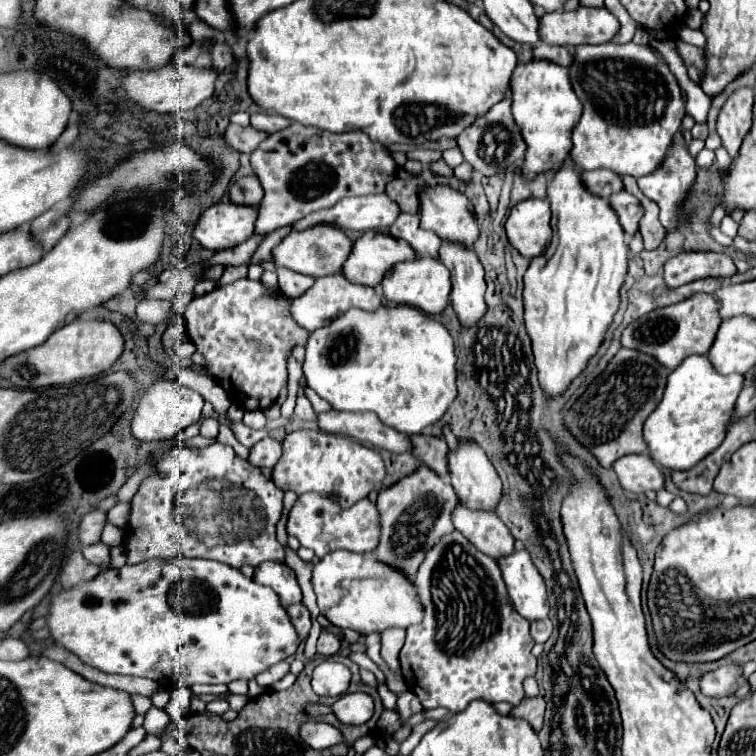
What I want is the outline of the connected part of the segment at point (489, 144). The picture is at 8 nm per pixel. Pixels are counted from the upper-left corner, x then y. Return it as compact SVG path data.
M501 101L501 103L493 105L493 109L489 109L489 113L485 113L485 117L481 117L481 121L475 121L469 129L465 129L465 133L461 133L461 137L457 137L457 143L461 147L465 161L471 163L471 167L477 173L487 175L487 177L501 173L509 165L521 163L523 155L525 155L525 147L527 147L517 123L513 121L511 101Z

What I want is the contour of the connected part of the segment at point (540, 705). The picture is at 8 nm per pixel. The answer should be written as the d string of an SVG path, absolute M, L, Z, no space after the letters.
M543 695L525 697L525 699L523 699L519 705L515 705L513 711L511 711L513 717L521 717L521 719L529 721L535 731L539 731L541 725L543 725L543 713L545 713L545 699L543 699Z

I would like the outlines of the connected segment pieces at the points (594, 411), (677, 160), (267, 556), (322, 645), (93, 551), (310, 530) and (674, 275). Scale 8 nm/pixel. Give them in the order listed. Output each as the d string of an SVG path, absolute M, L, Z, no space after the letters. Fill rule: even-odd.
M619 349L605 371L587 385L585 393L565 413L563 423L571 431L571 435L583 447L587 447L605 469L611 467L619 457L645 453L647 445L643 441L641 429L647 415L657 407L663 397L667 375L669 371L653 357L631 349Z
M679 131L679 133L675 133L675 137L673 137L673 141L671 141L671 145L667 149L667 157L665 157L663 165L655 173L651 173L647 177L641 177L637 181L639 189L659 205L659 209L661 209L659 217L661 217L661 223L663 223L663 227L667 231L673 231L677 227L677 223L679 223L679 207L685 201L687 191L689 191L689 187L691 187L691 183L695 179L695 167L697 167L695 159L691 157L691 153L687 149L687 143L685 143L685 139L683 139L683 135Z
M213 443L203 449L175 447L145 477L131 501L127 527L127 563L137 565L149 559L203 557L227 563L235 569L241 565L261 565L263 561L285 561L285 547L275 537L275 527L283 513L283 491L265 479L257 467L237 457L233 447Z
M323 631L323 633L319 635L319 641L317 641L317 653L319 653L319 655L329 657L329 655L337 653L339 649L341 649L341 637L339 637L339 635L329 633L329 631Z
M99 541L99 543L87 545L87 547L83 547L81 551L83 551L83 557L85 557L89 563L93 563L93 565L97 565L97 567L101 567L101 569L109 569L111 557L109 557L109 551L107 551L107 545L105 545L105 543Z
M303 493L297 497L295 505L287 517L287 533L297 537L303 547L315 551L317 557L327 555L333 549L349 549L355 553L375 553L381 537L381 519L377 503L369 497L357 501L355 505L343 509L333 497L321 493Z
M683 251L665 263L665 283L681 287L703 277L731 277L737 273L733 259L715 251Z

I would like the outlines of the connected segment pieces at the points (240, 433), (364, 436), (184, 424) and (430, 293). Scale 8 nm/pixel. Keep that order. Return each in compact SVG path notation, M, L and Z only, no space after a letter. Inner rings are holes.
M242 421L232 424L230 428L236 439L248 449L269 434L266 429L253 430L246 426Z
M327 411L317 415L319 427L327 433L351 437L363 445L373 445L387 449L391 453L413 451L413 443L405 433L381 425L375 413L345 413L345 411Z
M159 379L141 393L139 405L137 405L133 419L131 419L131 433L139 441L171 439L171 437L179 435L183 429L187 429L189 425L193 425L201 419L203 403L205 401L197 391L183 387L179 381Z
M419 257L415 261L397 263L393 269L389 269L381 281L381 287L385 299L389 299L391 303L411 305L425 311L427 315L437 315L447 307L451 281L449 281L449 271L443 263L433 261L433 257Z

